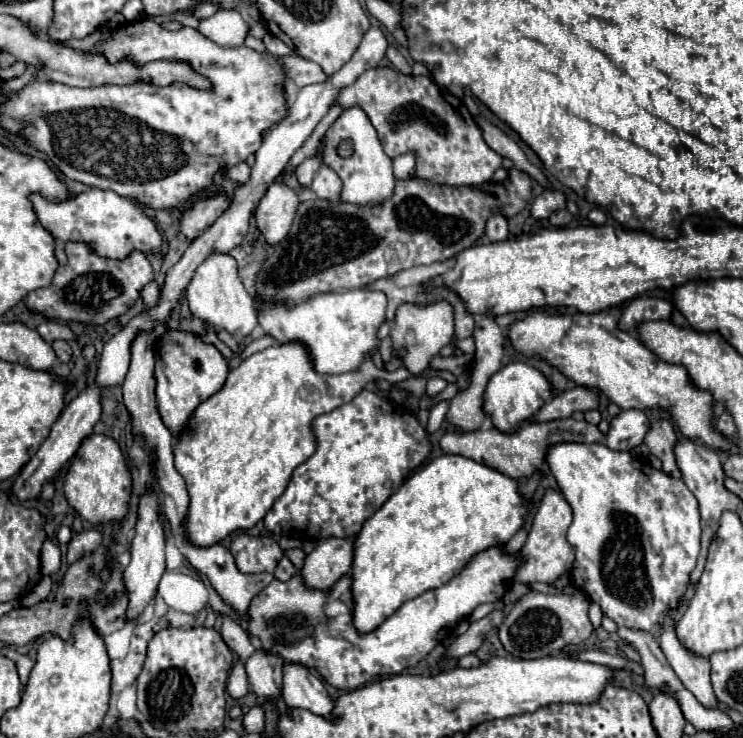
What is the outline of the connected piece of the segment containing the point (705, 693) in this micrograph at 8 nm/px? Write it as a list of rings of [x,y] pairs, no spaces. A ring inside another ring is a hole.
[[[677,608],[669,610],[661,622],[661,650],[665,654],[665,658],[669,660],[671,668],[675,670],[675,674],[681,678],[681,682],[687,686],[687,690],[691,690],[695,694],[695,698],[707,706],[707,708],[717,708],[717,698],[711,690],[711,680],[709,680],[709,662],[707,658],[687,650],[677,634],[675,634],[675,616],[677,616]]]

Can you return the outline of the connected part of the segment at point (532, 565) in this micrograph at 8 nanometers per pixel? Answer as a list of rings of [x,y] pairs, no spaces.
[[[547,490],[539,508],[537,508],[537,512],[535,512],[535,520],[531,524],[527,542],[523,544],[523,548],[519,552],[523,562],[515,572],[515,582],[521,582],[521,584],[553,582],[561,574],[571,570],[571,564],[575,560],[575,552],[571,550],[571,544],[565,538],[569,526],[571,526],[571,506],[561,496],[561,492]]]

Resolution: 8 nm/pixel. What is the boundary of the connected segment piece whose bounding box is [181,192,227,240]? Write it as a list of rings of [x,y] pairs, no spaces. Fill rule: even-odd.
[[[219,192],[215,198],[205,198],[195,202],[183,216],[181,216],[181,232],[195,240],[203,234],[223,212],[227,210],[227,196]]]

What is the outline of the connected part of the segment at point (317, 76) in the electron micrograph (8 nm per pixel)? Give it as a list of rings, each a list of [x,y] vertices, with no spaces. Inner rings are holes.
[[[283,56],[283,62],[287,62],[287,74],[291,74],[291,80],[299,88],[307,86],[307,84],[323,82],[327,78],[323,74],[321,66],[311,62],[311,60],[305,60],[305,58],[299,58],[299,56]]]

